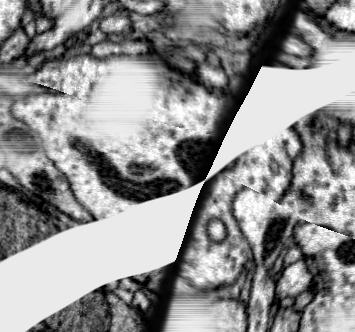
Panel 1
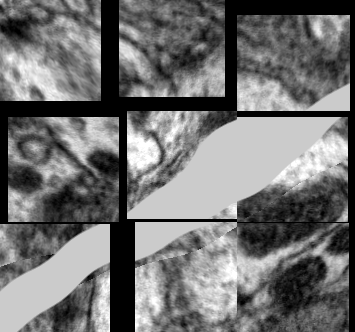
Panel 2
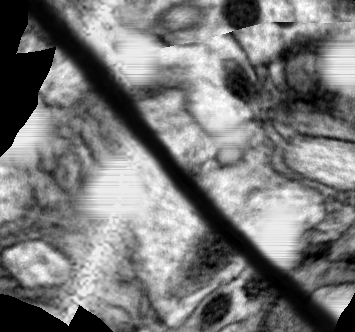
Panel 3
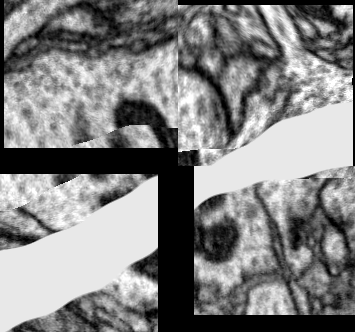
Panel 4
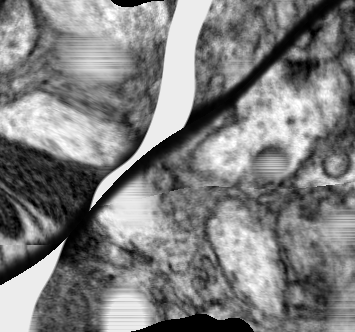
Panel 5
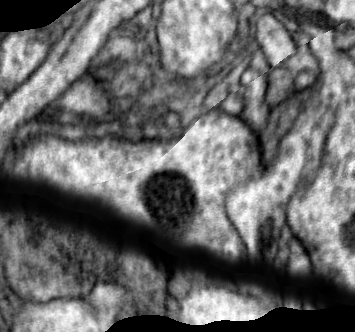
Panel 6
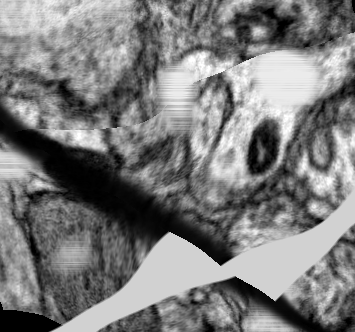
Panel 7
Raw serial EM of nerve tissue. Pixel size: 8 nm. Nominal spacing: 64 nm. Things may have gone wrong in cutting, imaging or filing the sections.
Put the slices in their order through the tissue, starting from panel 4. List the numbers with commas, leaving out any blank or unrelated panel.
4, 6, 1, 3, 2, 5, 7

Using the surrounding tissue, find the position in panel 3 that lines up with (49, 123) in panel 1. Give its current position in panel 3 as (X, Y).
(191, 290)

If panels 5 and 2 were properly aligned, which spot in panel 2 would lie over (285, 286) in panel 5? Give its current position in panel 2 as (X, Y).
(92, 317)

